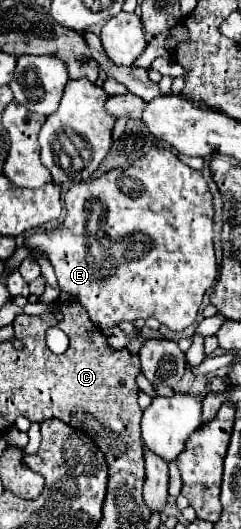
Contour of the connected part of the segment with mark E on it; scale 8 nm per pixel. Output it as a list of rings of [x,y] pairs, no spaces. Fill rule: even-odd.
[[[164,147],[150,149],[142,159],[112,169],[98,179],[74,183],[66,195],[64,221],[44,233],[34,233],[25,246],[40,249],[52,263],[62,295],[76,297],[88,311],[90,321],[100,327],[116,327],[120,321],[136,321],[154,317],[172,331],[182,331],[198,315],[204,293],[218,277],[216,255],[212,245],[214,203],[212,193],[200,171],[184,165],[176,153]],[[104,231],[104,257],[90,255],[96,235]]]

